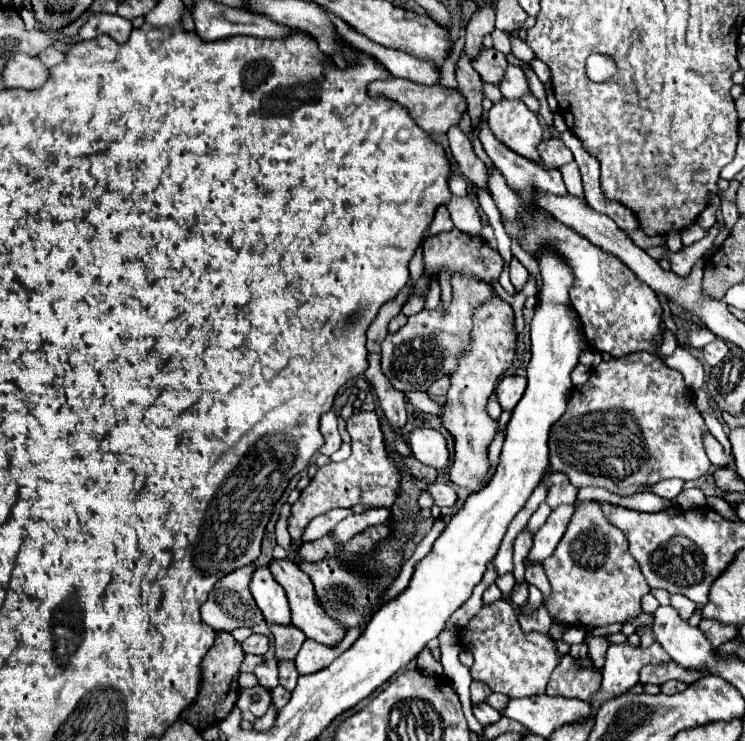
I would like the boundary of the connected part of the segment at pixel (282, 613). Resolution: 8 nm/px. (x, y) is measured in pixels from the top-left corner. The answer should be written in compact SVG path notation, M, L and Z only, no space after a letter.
M254 567L252 579L250 579L250 591L266 621L284 623L284 625L292 623L286 593L272 577L268 567Z

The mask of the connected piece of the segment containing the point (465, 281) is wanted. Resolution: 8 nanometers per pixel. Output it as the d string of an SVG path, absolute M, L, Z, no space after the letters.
M456 273L452 277L452 305L450 305L446 315L442 315L442 305L438 305L434 311L422 309L418 315L408 317L408 323L404 327L400 327L396 333L388 333L386 339L382 341L382 373L388 377L392 387L402 391L402 393L414 391L414 385L416 385L418 391L428 391L430 383L436 381L436 377L440 377L444 373L452 373L456 369L456 359L458 359L460 351L466 349L466 343L468 343L468 337L470 337L472 309L480 301L486 301L490 297L490 293L492 293L492 289L484 281L478 281L472 275Z

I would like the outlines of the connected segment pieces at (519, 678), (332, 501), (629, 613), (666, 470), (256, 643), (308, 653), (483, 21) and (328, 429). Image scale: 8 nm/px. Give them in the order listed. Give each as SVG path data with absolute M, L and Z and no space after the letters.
M504 599L484 605L480 613L470 619L470 623L462 629L460 645L468 647L474 655L474 665L470 667L472 679L482 681L494 693L504 693L508 697L544 695L548 677L560 661L554 649L554 639L540 633L524 633L512 605Z
M360 411L354 413L346 429L352 437L352 455L342 463L330 463L326 467L320 467L316 477L310 481L310 485L300 493L300 499L292 505L292 513L288 517L288 531L292 539L300 539L306 525L336 507L352 507L356 503L368 505L368 507L386 507L390 509L396 493L400 489L400 473L394 467L394 461L386 453L384 437L380 431L380 421L374 411Z
M584 503L576 509L554 555L544 561L544 569L552 587L550 597L544 601L544 607L550 613L552 621L558 625L584 629L588 625L598 627L608 623L626 623L642 615L640 599L650 591L648 583L644 581L644 575L634 557L628 553L628 541L624 533L608 523L608 519L602 515L596 503Z
M630 353L628 357L622 357L622 359L610 359L608 363L600 363L598 367L592 369L592 375L590 379L584 383L584 385L578 385L572 389L572 397L568 399L568 409L564 413L564 417L560 417L556 421L556 425L552 425L550 429L550 441L548 441L548 447L550 447L550 465L548 469L550 471L560 471L560 473L566 473L570 483L574 487L602 487L614 495L620 495L620 497L630 497L630 495L636 495L636 493L644 493L646 489L650 489L652 485L656 485L658 481L664 481L664 479L672 479L672 477L678 477L678 479L684 479L684 481L690 481L690 479L700 479L702 475L708 473L710 469L710 459L704 451L704 445L702 445L702 433L706 431L706 425L704 425L704 419L702 415L698 413L696 405L692 403L694 401L694 395L692 391L686 387L684 383L684 377L680 371L676 369L670 369L656 353Z
M252 633L244 643L242 643L242 649L244 653L254 653L254 655L264 655L270 647L270 641L266 635L258 635L258 633Z
M352 629L352 631L344 637L342 645L336 647L336 649L330 649L330 647L326 647L326 645L320 645L320 643L312 641L312 639L306 639L304 645L302 645L302 649L300 649L300 653L296 655L296 669L298 669L298 673L300 673L300 675L310 675L310 673L316 673L316 671L328 667L328 665L330 665L338 655L342 655L358 637L360 637L360 633L358 633L356 629Z
M490 7L478 9L472 15L472 19L468 21L468 27L466 27L464 51L466 51L470 61L474 61L480 55L480 51L484 49L482 39L484 39L484 35L488 35L492 31L494 31L494 11Z
M328 411L328 413L322 415L322 419L320 419L320 431L322 431L324 441L326 441L324 447L320 449L320 453L330 457L342 445L342 439L340 439L340 433L338 433L338 417L332 411Z

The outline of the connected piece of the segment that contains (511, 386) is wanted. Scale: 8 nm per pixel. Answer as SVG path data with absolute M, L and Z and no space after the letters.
M504 375L502 381L498 383L498 389L496 389L496 397L498 397L502 409L512 411L516 407L516 403L522 399L524 389L526 389L526 377Z

